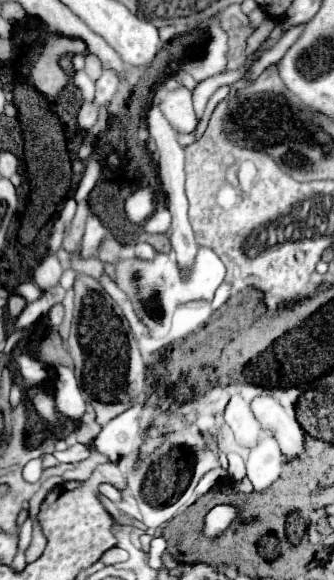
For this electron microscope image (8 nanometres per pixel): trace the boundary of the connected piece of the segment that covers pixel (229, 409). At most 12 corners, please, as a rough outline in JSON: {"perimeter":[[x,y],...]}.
{"perimeter":[[240,394],[230,396],[224,420],[238,444],[256,444],[258,420]]}

